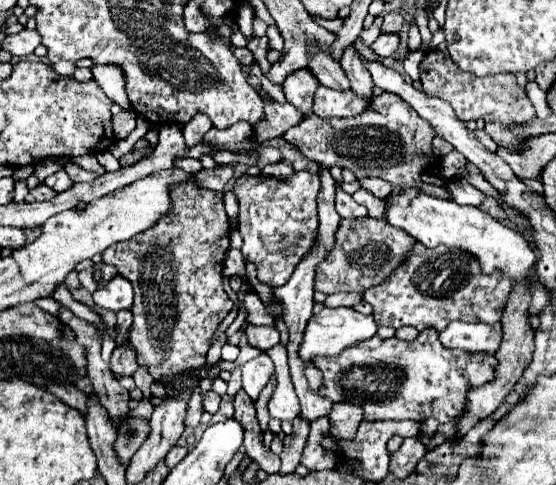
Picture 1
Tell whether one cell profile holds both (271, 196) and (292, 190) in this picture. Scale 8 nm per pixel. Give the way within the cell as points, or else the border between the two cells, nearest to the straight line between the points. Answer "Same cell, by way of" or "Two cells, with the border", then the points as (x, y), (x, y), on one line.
Same cell, by way of (281, 191)

